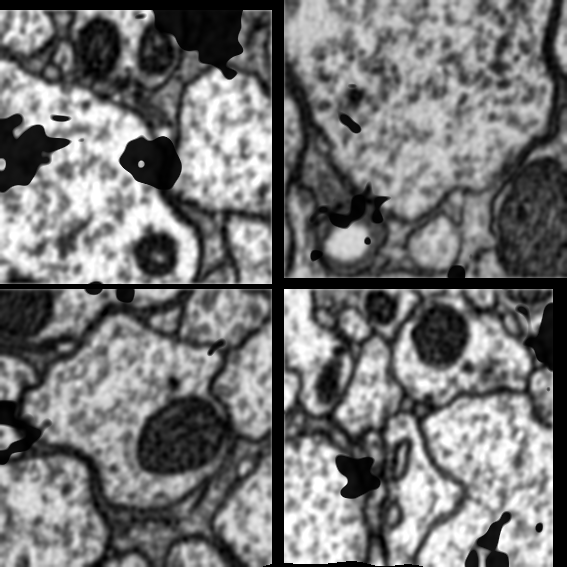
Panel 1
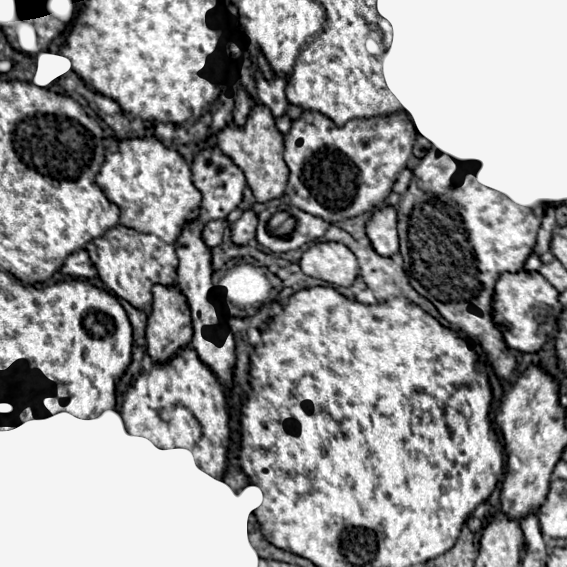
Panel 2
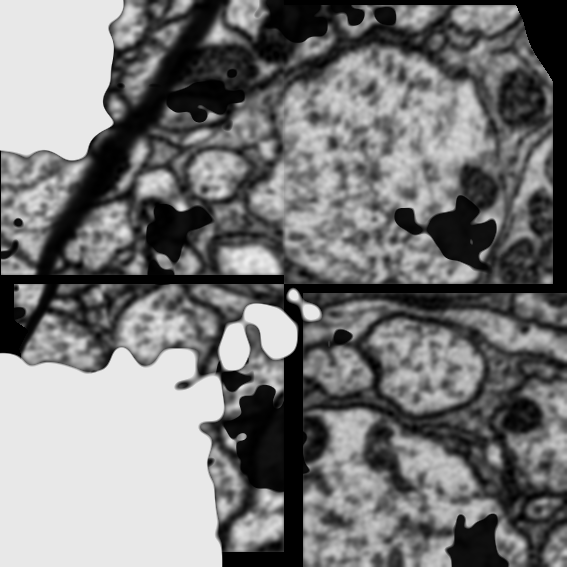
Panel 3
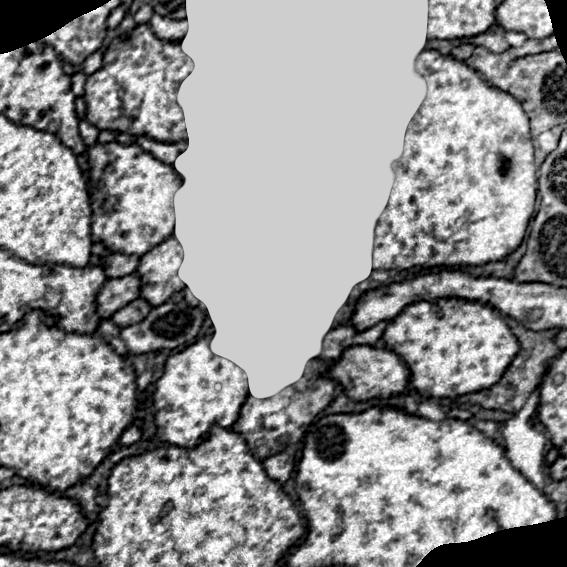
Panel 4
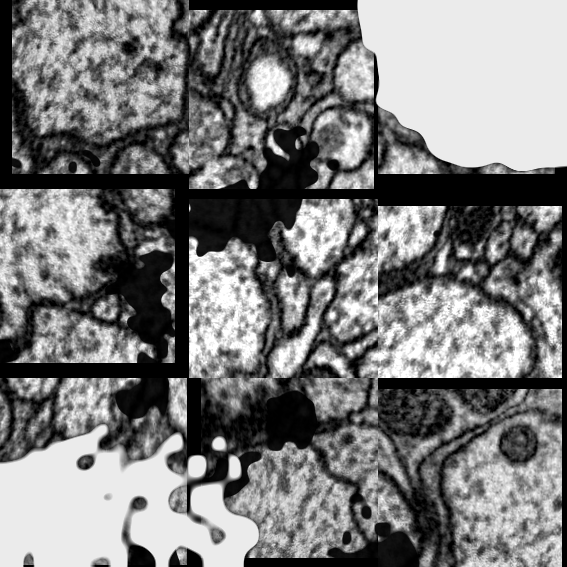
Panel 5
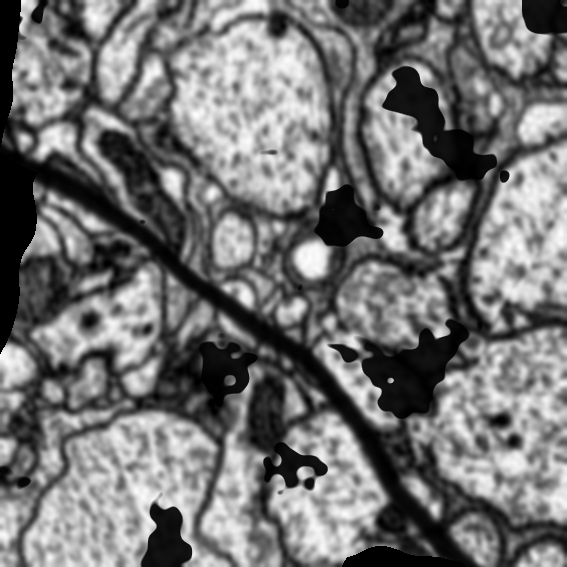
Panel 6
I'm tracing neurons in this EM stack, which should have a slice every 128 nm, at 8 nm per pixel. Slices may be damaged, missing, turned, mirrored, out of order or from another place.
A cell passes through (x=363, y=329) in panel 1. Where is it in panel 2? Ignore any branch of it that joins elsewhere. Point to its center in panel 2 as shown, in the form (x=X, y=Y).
(x=242, y=233)

